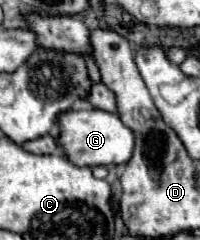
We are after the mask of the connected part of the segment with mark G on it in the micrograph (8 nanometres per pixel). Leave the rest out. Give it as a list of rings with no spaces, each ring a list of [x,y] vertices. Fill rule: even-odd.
[[[99,109],[91,111],[69,111],[63,113],[59,119],[61,125],[61,135],[57,143],[65,151],[71,163],[75,165],[121,165],[127,163],[133,155],[135,149],[135,135],[129,127],[123,125],[119,115],[115,113],[105,113]]]

